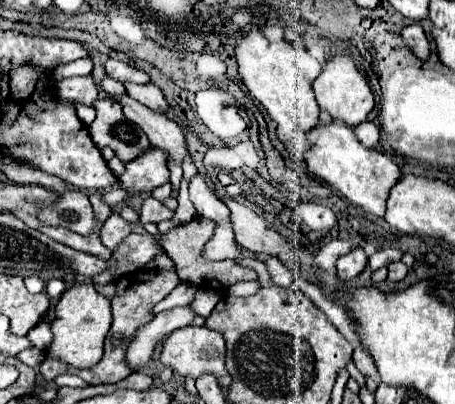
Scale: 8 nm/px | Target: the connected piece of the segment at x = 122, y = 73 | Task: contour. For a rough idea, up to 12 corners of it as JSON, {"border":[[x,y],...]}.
{"border":[[116,58],[106,60],[106,74],[118,82],[146,84],[150,76]]}

